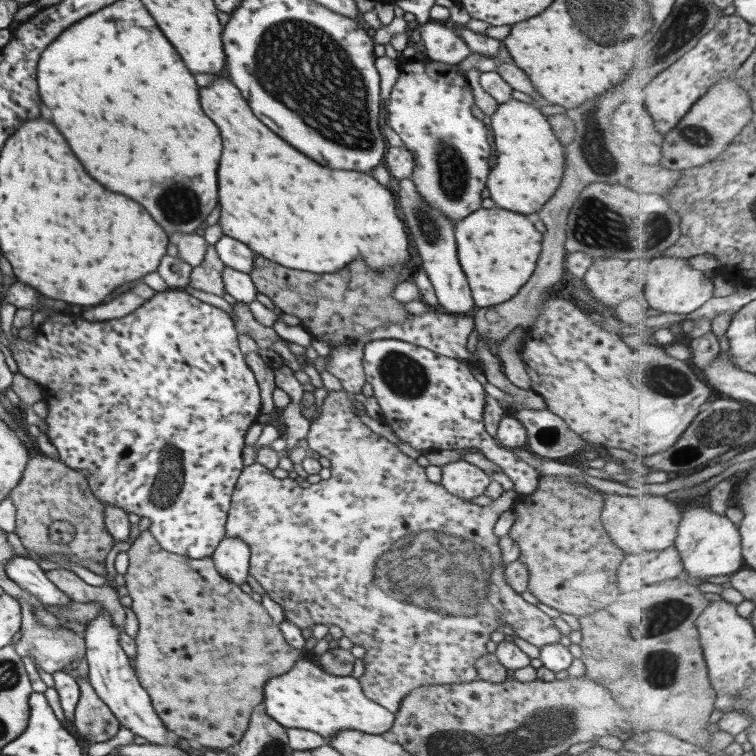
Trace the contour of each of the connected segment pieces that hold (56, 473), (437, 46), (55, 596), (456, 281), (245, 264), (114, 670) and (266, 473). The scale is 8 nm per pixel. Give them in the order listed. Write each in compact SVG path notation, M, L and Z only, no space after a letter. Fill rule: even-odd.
M43 454L34 456L27 460L21 479L9 493L15 507L14 533L19 537L22 548L39 556L63 555L69 562L107 578L104 560L114 541L104 526L105 506L90 492L88 482L81 474ZM55 520L65 520L75 528L75 539L65 546L53 544L47 538L47 526Z
M430 20L420 23L418 33L425 47L425 56L431 61L456 65L471 54L460 36L441 22Z
M14 554L9 560L6 560L4 571L9 580L15 582L19 588L27 590L45 606L67 608L71 604L61 590L45 576L34 558L18 557Z
M410 177L402 178L397 182L397 204L403 212L402 222L407 226L413 238L415 250L421 259L421 269L425 271L434 288L439 306L447 313L465 314L469 312L474 302L462 268L459 268L460 264L457 264L455 238L453 238L454 222L420 197Z
M221 235L212 245L224 266L247 274L251 270L256 254L253 254L248 246L243 246L241 242L227 235Z
M101 609L95 618L86 623L82 637L88 668L87 680L118 720L120 728L129 729L134 737L143 738L149 744L165 744L166 728L155 714L147 691L139 684L131 660L119 646L118 630L110 612L105 609Z
M343 389L329 391L322 401L320 413L315 419L310 420L308 426L305 438L308 450L314 450L315 453L329 460L331 476L327 480L320 480L309 488L299 488L294 480L277 479L267 468L253 463L243 467L233 486L223 536L239 538L241 542L246 543L250 550L248 574L260 584L264 594L284 610L284 620L292 622L300 630L312 627L313 624L333 624L338 626L343 636L349 638L353 644L362 646L366 651L361 659L364 671L357 678L360 689L365 698L371 699L371 702L375 702L393 714L398 709L399 701L414 688L474 681L478 676L474 667L475 659L487 654L484 644L489 640L489 634L498 629L502 622L509 624L516 636L537 648L557 643L561 634L553 625L551 618L533 604L527 604L520 594L515 593L504 581L505 564L502 563L498 539L495 537L493 528L499 514L510 510L518 494L513 490L507 490L488 506L476 506L448 494L439 484L427 480L424 468L421 468L416 460L403 455L393 443L373 433L363 424L356 414L357 409L349 401L350 397L351 395Z

